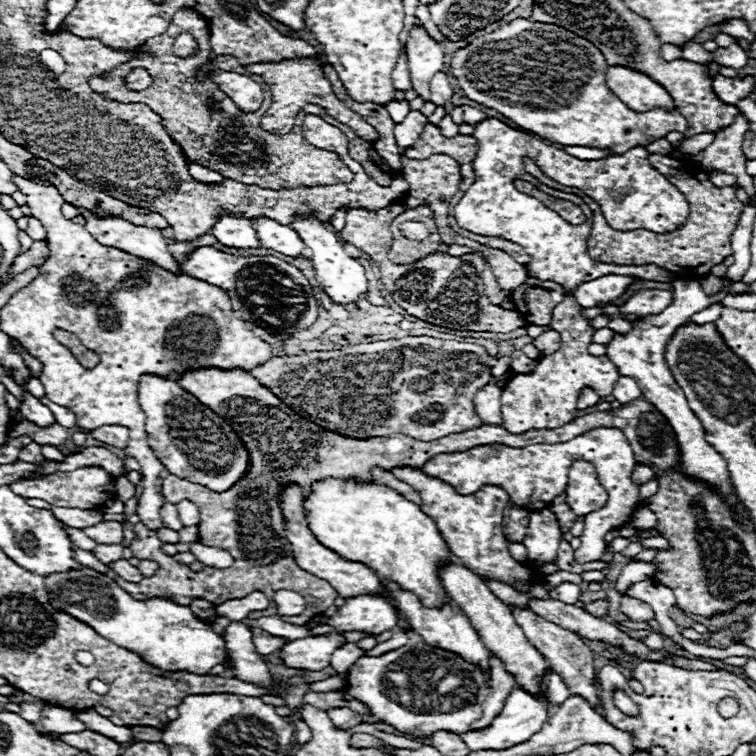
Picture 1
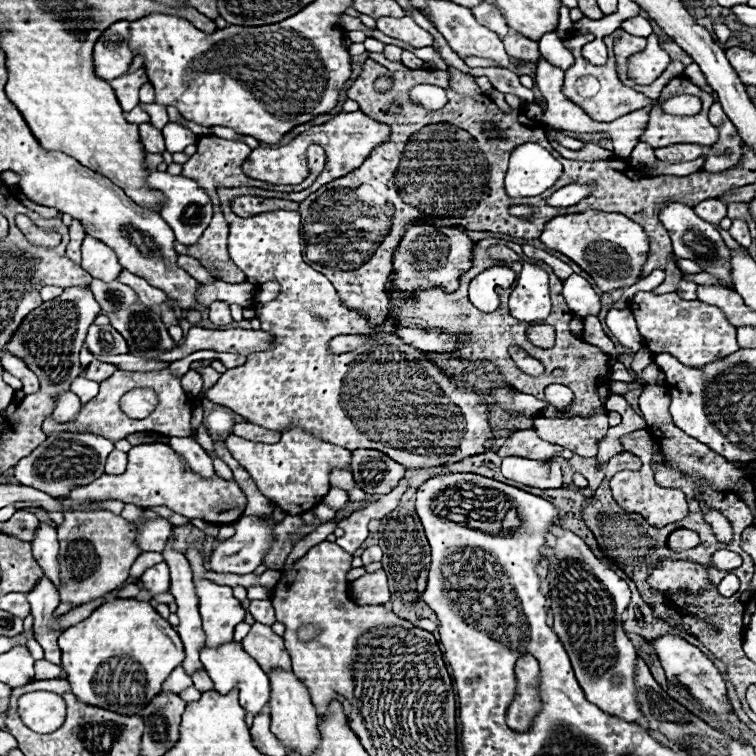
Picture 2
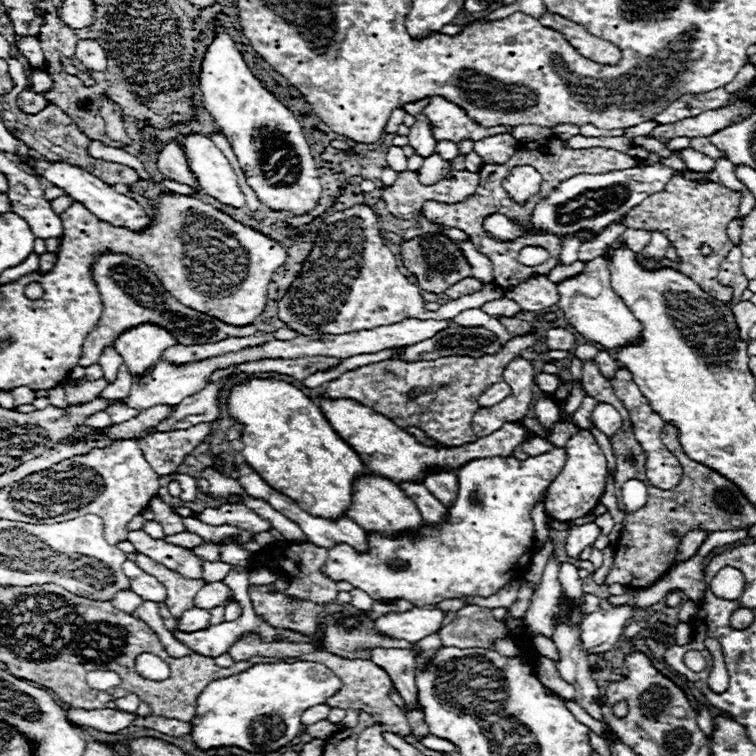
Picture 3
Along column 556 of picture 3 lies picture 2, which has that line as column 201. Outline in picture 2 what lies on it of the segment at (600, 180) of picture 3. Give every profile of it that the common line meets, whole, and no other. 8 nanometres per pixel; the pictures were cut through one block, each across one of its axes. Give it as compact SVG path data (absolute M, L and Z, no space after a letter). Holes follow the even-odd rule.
M154 170L148 176L148 184L166 196L166 202L164 202L164 208L160 214L174 230L176 242L180 242L184 246L196 244L212 220L212 202L210 202L210 196L204 192L204 188L200 188L196 180L188 180L182 174L172 176L168 172L158 172L158 170Z

